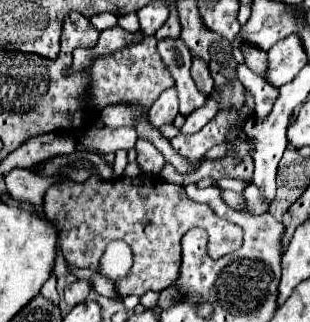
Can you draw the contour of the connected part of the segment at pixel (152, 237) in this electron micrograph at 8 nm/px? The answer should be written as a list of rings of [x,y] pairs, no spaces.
[[[96,173],[86,181],[86,183],[74,183],[68,177],[64,177],[62,183],[52,185],[46,195],[44,195],[44,213],[46,217],[58,227],[60,233],[60,251],[66,257],[68,263],[76,265],[76,267],[84,267],[90,271],[98,269],[98,261],[104,253],[104,247],[114,241],[114,239],[122,239],[132,247],[134,253],[134,265],[130,269],[130,273],[118,281],[116,289],[120,293],[120,297],[126,295],[144,295],[146,291],[162,291],[168,289],[176,283],[178,275],[180,275],[180,263],[182,263],[182,249],[180,249],[180,239],[184,237],[186,231],[190,231],[192,227],[200,227],[208,233],[210,241],[208,241],[208,255],[212,259],[220,259],[232,251],[236,251],[240,247],[240,227],[224,221],[220,217],[216,217],[212,213],[212,209],[208,209],[208,205],[202,203],[194,203],[182,185],[174,185],[174,183],[166,183],[160,177],[136,177],[136,179],[128,179],[128,177],[120,177],[116,181],[102,181]]]

